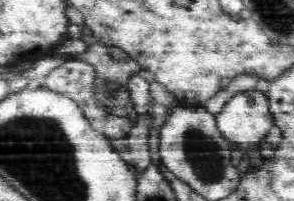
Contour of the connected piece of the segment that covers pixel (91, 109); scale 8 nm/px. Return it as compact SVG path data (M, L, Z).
M73 57L64 60L61 66L51 68L43 83L53 90L58 88L61 92L70 94L91 122L94 119L103 121L108 113L97 107L93 101L93 76L95 71L92 64Z

